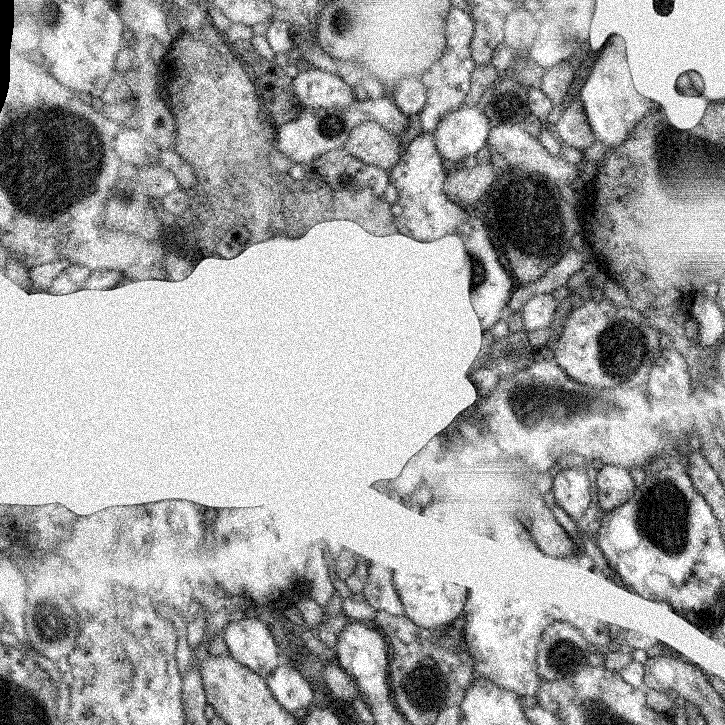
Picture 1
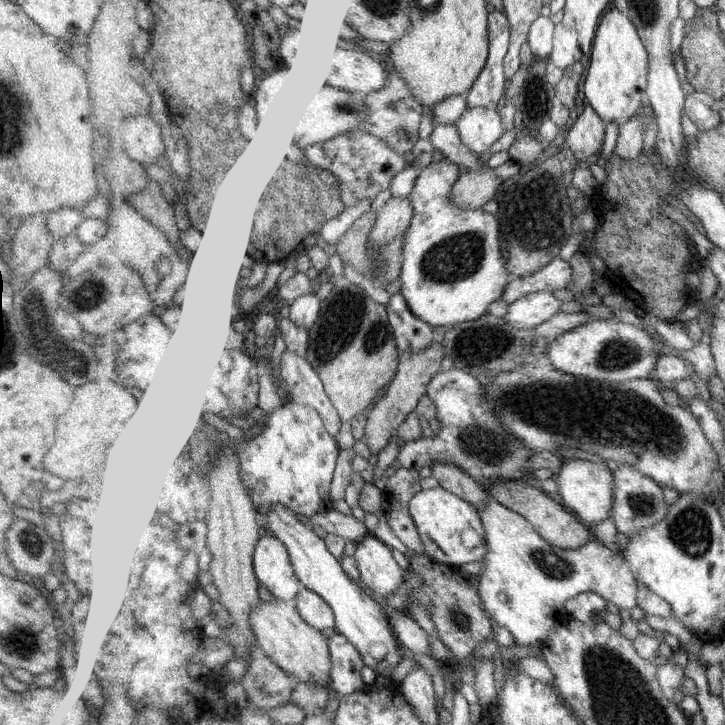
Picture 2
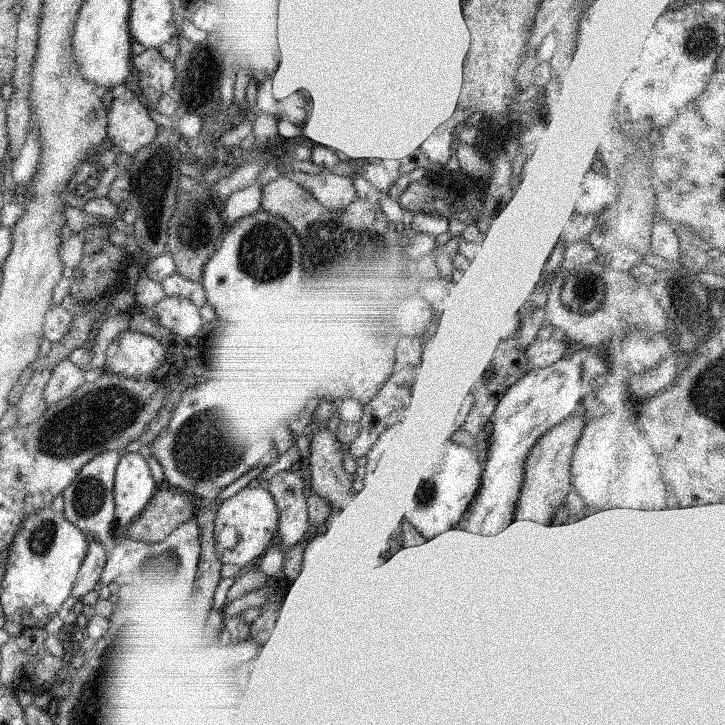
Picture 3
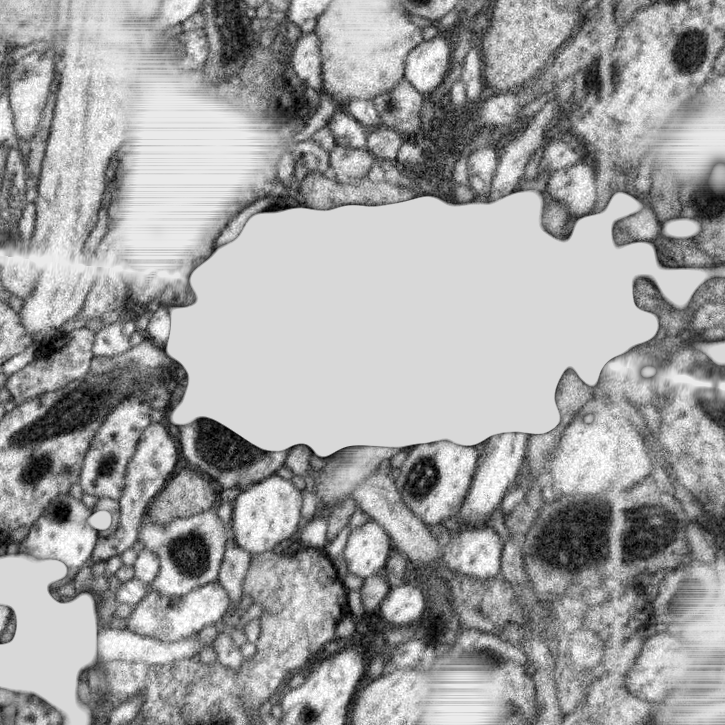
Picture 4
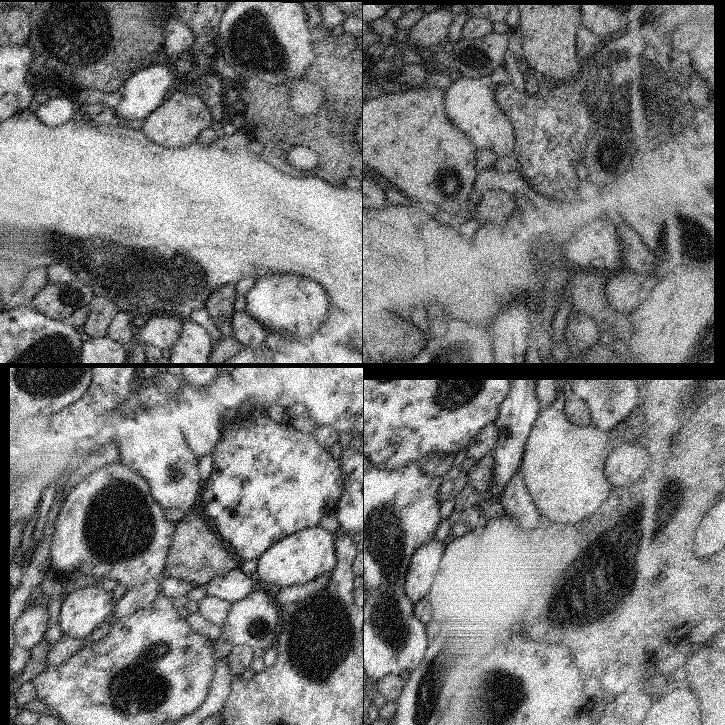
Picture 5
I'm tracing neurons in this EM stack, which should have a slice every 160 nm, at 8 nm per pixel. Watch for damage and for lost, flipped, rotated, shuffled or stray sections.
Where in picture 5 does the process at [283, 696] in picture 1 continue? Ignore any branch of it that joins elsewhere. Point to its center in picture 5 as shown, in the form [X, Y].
[388, 517]

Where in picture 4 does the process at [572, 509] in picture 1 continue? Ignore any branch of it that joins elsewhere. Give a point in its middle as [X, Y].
[156, 455]

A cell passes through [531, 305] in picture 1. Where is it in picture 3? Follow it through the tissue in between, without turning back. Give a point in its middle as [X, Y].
[178, 316]

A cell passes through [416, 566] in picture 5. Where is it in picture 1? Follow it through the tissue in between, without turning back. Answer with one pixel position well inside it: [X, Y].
[361, 650]

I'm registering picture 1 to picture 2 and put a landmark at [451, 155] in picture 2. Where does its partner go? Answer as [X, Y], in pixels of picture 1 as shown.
[423, 156]

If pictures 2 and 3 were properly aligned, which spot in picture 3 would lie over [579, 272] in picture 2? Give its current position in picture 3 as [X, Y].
[150, 275]

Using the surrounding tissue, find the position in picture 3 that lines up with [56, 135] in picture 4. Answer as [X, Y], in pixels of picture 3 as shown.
[24, 168]

